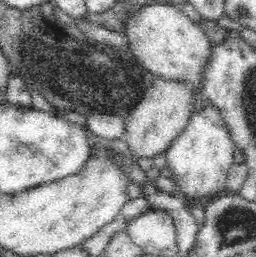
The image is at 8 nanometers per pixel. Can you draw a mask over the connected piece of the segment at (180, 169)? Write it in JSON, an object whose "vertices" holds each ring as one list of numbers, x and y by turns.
{"vertices":[[209,105,199,114,191,114,188,123,164,152,169,176,187,206,193,203,203,206,213,197,226,194,226,176,233,162,235,148,217,111]]}

